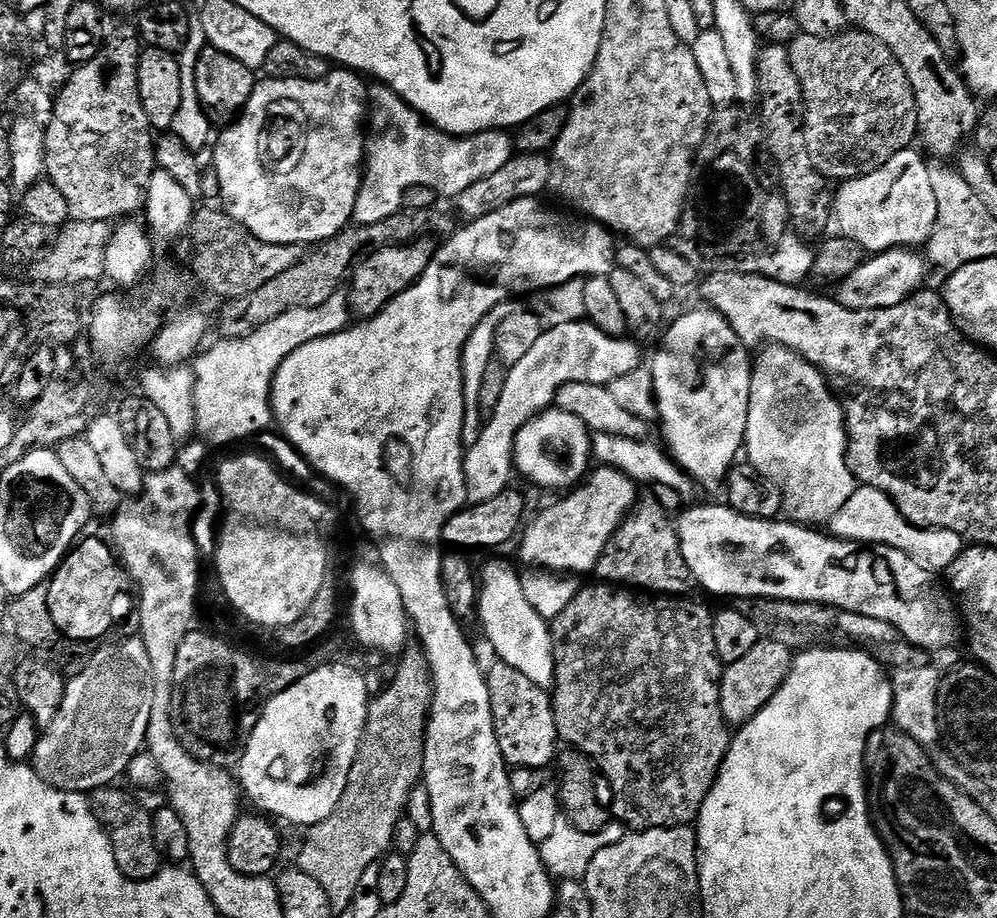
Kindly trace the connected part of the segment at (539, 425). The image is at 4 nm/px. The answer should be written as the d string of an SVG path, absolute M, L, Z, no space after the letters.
M551 407L526 422L516 435L514 468L532 484L540 488L564 488L571 490L583 481L593 463L593 433L574 414L566 414L561 408Z

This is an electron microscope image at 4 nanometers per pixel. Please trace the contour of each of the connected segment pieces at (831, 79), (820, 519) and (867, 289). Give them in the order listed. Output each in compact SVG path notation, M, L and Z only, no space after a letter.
M845 30L831 36L801 34L787 45L787 50L804 95L803 130L810 158L821 175L832 182L857 180L890 162L894 154L913 147L918 136L914 90L910 78L906 78L906 70L902 70L898 58L890 54L890 46L865 32Z
M779 346L765 347L760 354L760 357L755 357L750 382L750 406L743 446L747 463L752 464L754 470L766 474L766 478L778 486L784 503L783 515L791 523L827 525L836 517L838 510L850 502L858 487L856 476L848 465L848 422L844 404L836 401L838 396L832 385L805 356Z
M892 248L888 252L878 252L869 255L850 278L841 280L835 289L835 299L840 301L842 306L854 310L878 310L898 306L898 302L906 302L914 293L925 287L924 275L930 271L925 257L916 250L907 248Z

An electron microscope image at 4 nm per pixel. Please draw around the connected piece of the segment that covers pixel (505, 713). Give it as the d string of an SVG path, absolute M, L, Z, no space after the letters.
M503 662L486 672L488 689L492 699L494 726L498 734L498 746L505 761L512 768L547 769L548 763L558 756L558 737L555 728L555 712L552 709L553 697L545 689L539 688L522 670Z

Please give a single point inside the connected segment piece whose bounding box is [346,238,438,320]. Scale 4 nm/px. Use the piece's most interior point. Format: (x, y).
(378, 278)

